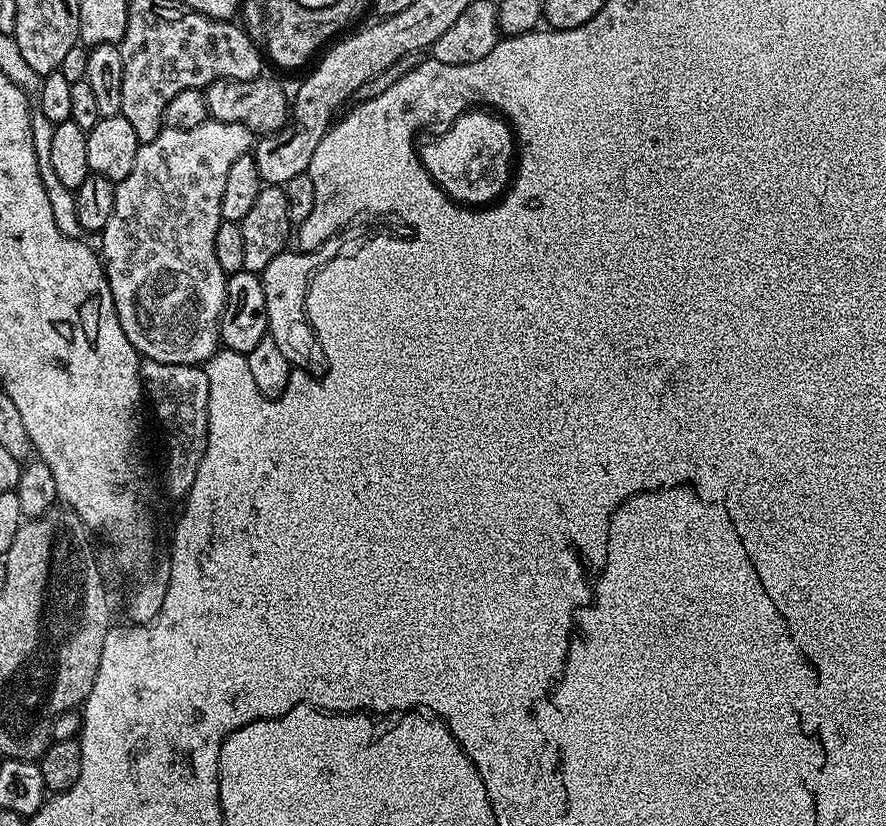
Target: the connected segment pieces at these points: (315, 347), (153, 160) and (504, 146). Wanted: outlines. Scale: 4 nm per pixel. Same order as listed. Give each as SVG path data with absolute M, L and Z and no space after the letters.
M332 236L322 246L309 252L286 250L266 266L260 276L262 290L266 290L266 318L268 319L268 335L282 350L282 355L292 363L293 369L308 372L317 378L324 375L328 367L328 355L322 350L319 338L308 321L308 311L304 309L306 294L312 277L317 269L330 262L334 257L341 255L342 242L340 236Z
M209 118L202 126L194 126L194 130L164 128L158 134L158 138L140 145L138 158L134 158L134 170L130 170L126 179L116 184L114 214L110 214L110 222L106 222L102 233L104 273L108 275L108 285L114 298L118 322L122 322L122 330L126 334L126 338L130 338L130 342L144 360L200 366L221 347L220 319L226 302L228 276L222 270L222 266L218 266L218 257L214 255L214 234L218 234L218 226L221 222L220 199L222 190L226 190L226 174L230 174L230 166L234 166L234 162L238 162L240 156L249 155L253 144L254 133L245 124L227 124Z
M480 106L463 112L441 132L444 132L440 136L441 146L449 148L452 153L437 158L441 174L449 176L449 180L437 179L436 185L442 194L456 201L459 209L471 211L476 205L491 205L494 198L508 191L514 175L514 161L522 146L514 121L503 113L502 107Z

